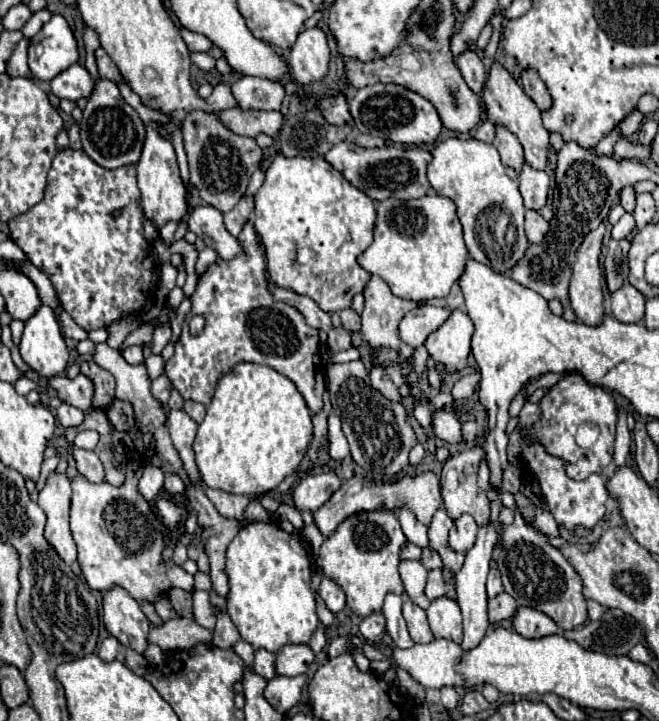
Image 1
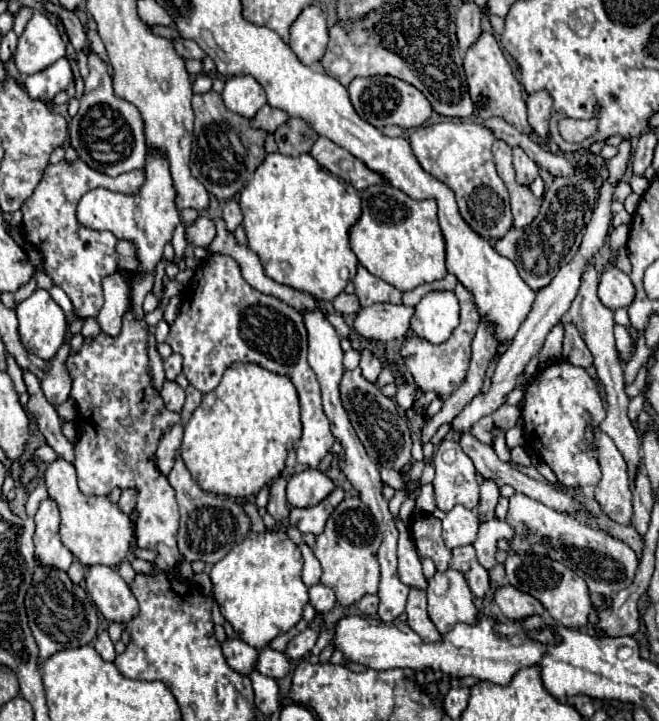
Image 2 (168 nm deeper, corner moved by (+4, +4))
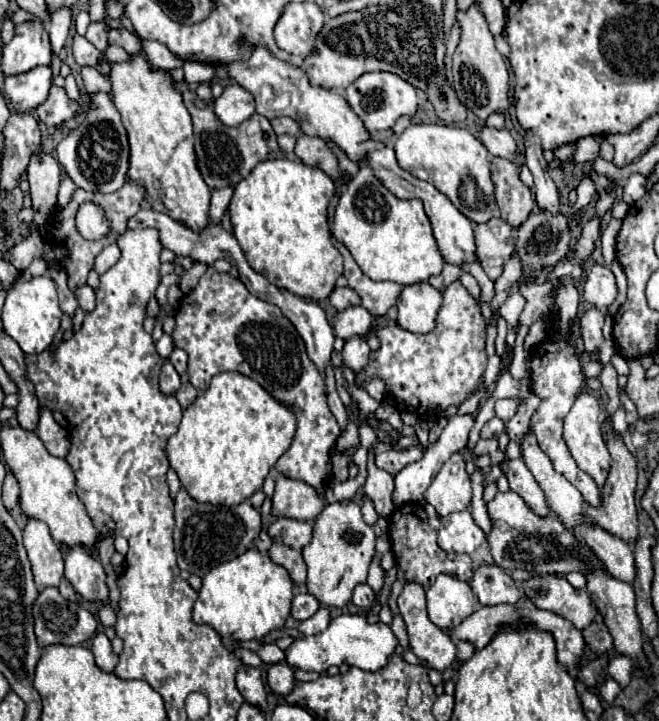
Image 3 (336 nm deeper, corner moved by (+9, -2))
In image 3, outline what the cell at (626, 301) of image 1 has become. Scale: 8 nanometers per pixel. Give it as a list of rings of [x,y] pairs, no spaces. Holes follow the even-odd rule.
[[[593,264],[587,274],[585,274],[585,284],[583,284],[583,298],[599,308],[607,310],[617,296],[617,286],[615,286],[615,276],[607,266]]]

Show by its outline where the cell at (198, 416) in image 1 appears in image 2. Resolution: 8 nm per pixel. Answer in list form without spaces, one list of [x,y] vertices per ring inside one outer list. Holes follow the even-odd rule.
[[[188,386],[186,388],[186,404],[184,404],[184,410],[182,410],[182,424],[186,424],[190,420],[192,412],[200,406],[200,402],[202,402],[202,394],[196,388]]]

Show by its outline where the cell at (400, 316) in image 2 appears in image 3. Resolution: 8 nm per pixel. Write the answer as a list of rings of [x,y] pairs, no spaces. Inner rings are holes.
[[[351,306],[333,316],[333,332],[335,336],[347,340],[347,336],[365,336],[375,318],[363,306]]]

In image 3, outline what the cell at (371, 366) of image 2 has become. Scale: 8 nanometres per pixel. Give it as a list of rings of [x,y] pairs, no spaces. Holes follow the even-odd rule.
[[[353,336],[345,340],[343,346],[343,358],[345,364],[355,372],[355,368],[363,368],[363,364],[367,364],[367,356],[371,354],[367,342],[363,336]]]

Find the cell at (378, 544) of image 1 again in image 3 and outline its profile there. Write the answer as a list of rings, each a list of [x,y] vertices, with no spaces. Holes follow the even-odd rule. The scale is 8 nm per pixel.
[[[349,502],[347,506],[343,504],[327,504],[321,514],[315,518],[315,528],[313,528],[313,538],[311,542],[303,548],[303,560],[307,564],[307,590],[313,594],[321,604],[327,606],[337,606],[343,608],[351,600],[353,588],[357,584],[363,584],[367,580],[367,570],[371,564],[375,552],[375,534],[369,524],[365,524],[361,516],[361,508],[355,502]]]

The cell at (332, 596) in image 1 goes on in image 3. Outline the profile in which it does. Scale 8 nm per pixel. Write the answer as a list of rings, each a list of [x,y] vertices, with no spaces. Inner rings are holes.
[[[301,592],[297,596],[293,596],[293,602],[291,602],[291,618],[293,620],[307,620],[311,618],[319,608],[319,602],[315,600],[315,596],[307,594],[307,592]]]

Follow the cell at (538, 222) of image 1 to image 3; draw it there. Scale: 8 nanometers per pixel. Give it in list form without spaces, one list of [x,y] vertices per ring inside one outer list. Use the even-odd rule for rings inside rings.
[[[507,158],[491,160],[495,202],[499,206],[501,218],[511,226],[523,224],[535,206],[531,190],[519,180],[519,164],[521,162],[513,162]]]

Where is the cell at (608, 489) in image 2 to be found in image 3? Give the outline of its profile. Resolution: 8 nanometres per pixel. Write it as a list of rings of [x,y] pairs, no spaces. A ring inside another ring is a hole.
[[[579,392],[569,414],[563,418],[563,440],[565,440],[573,460],[577,462],[577,466],[583,472],[587,472],[597,482],[599,488],[603,488],[603,484],[607,480],[607,472],[611,468],[611,456],[601,438],[599,418],[601,418],[601,406],[599,406],[597,396],[593,396],[591,392]]]

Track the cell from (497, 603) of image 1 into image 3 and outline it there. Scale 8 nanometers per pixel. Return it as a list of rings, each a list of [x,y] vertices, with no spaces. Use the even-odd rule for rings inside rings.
[[[405,504],[397,508],[389,518],[389,538],[395,554],[397,568],[405,574],[407,582],[417,582],[423,588],[429,588],[437,574],[451,574],[463,582],[469,582],[473,576],[473,562],[467,554],[449,554],[437,548],[437,530],[429,526],[427,514],[421,504]]]

